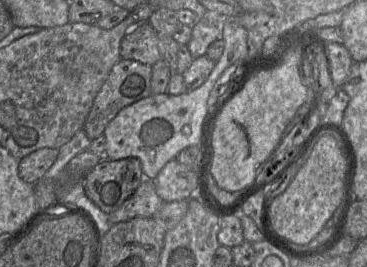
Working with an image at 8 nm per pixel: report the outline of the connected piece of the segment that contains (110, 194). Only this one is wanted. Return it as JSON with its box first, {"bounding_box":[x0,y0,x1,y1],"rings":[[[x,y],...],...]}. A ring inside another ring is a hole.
{"bounding_box":[82,158,142,214],"rings":[[[138,158],[102,161],[82,179],[87,197],[107,214],[117,210],[142,181],[142,164]]]}

